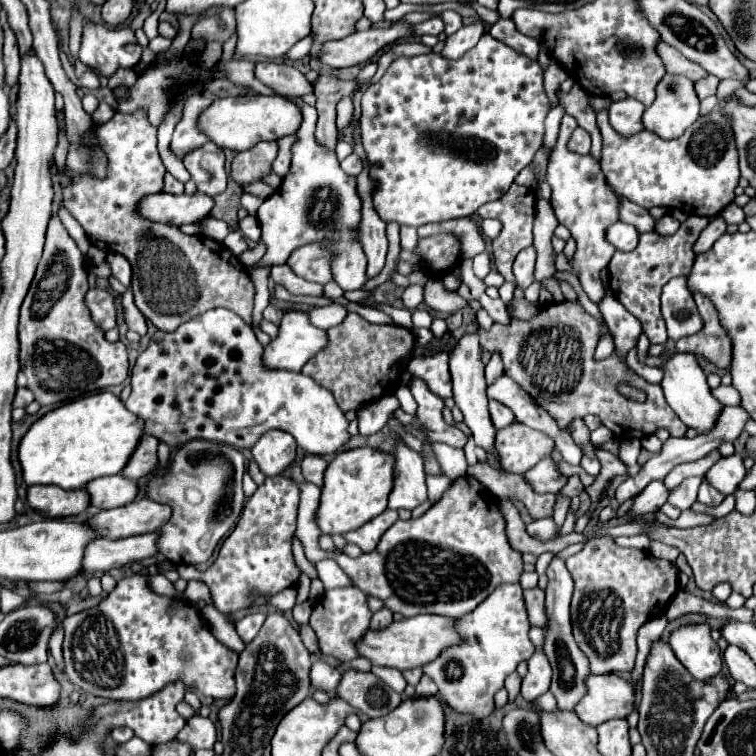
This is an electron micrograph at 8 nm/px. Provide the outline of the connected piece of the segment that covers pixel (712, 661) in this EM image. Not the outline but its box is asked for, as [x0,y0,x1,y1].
[671,624,723,682]

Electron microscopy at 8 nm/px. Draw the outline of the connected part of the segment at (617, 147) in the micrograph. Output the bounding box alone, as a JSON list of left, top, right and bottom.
[597,110,739,216]

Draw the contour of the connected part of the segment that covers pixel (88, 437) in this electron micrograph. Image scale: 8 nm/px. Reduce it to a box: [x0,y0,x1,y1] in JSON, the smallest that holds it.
[19,392,143,490]

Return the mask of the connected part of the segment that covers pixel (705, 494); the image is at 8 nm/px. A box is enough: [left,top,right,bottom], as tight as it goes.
[697,478,725,506]

